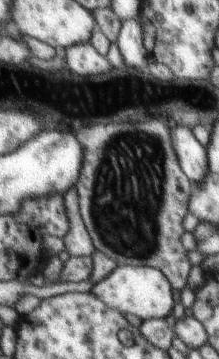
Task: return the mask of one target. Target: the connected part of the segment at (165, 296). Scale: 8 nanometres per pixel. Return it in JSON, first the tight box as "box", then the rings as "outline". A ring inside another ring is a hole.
{"box":[91,265,174,321],"outline":[[[120,265],[119,268],[110,274],[106,280],[98,282],[91,289],[98,299],[110,308],[120,310],[124,315],[134,314],[142,321],[150,318],[164,318],[172,314],[174,308],[173,286],[166,279],[160,270],[150,266]]]}

